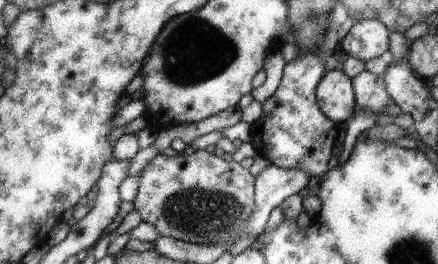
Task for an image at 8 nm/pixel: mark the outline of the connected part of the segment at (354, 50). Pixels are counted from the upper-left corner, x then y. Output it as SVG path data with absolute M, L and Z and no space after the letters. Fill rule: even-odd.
M361 19L349 29L338 48L345 50L348 56L367 62L389 51L391 33L383 21Z

